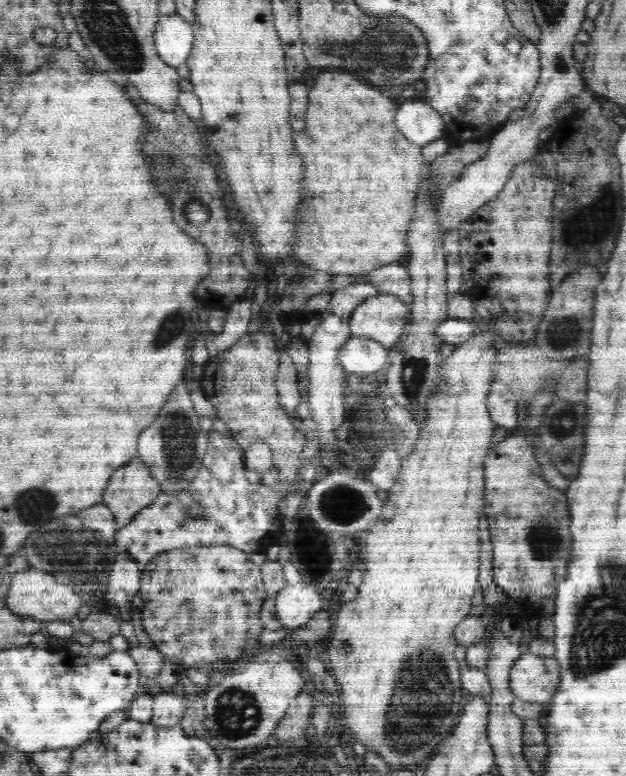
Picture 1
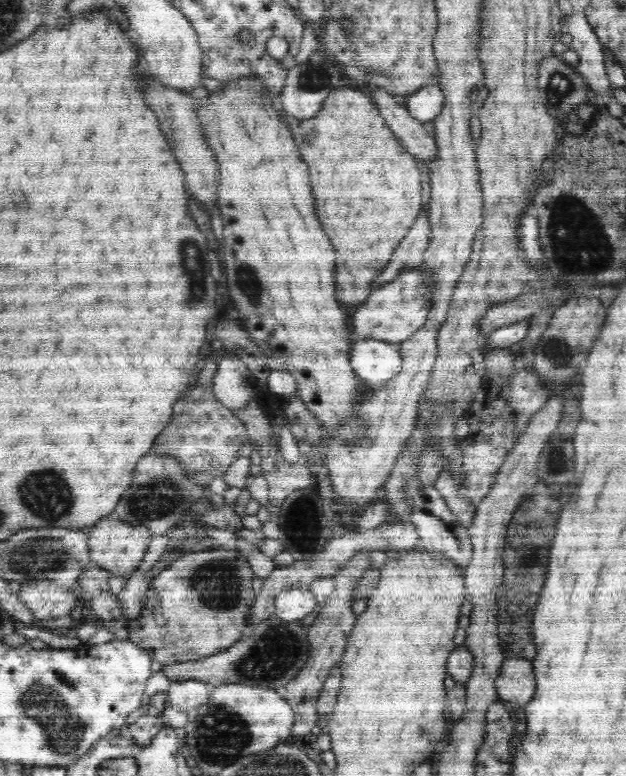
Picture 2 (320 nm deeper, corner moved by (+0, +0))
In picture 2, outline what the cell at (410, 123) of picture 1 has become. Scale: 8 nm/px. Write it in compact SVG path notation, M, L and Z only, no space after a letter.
M438 83L419 88L402 100L412 118L421 123L434 122L444 106L444 95Z

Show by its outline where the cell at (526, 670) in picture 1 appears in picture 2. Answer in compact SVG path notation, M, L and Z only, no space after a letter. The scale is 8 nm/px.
M521 657L506 658L498 671L495 685L508 708L525 708L535 695L536 681L532 662Z

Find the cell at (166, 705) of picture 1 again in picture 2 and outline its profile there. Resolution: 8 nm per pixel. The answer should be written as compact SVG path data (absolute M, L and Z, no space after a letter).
M199 680L172 681L167 692L167 704L184 712L197 709L209 698L212 685Z

